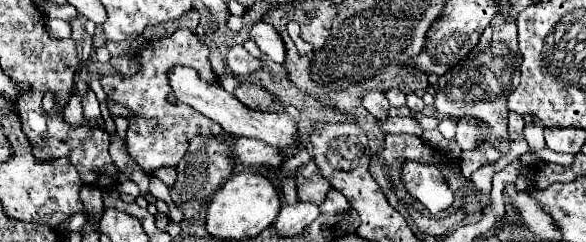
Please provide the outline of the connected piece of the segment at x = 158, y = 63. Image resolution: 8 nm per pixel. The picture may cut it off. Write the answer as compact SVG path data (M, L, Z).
M181 27L169 37L145 41L139 51L139 65L141 71L129 77L123 77L121 73L101 75L101 85L109 101L119 103L133 113L133 117L129 117L129 127L127 127L127 151L141 165L145 173L153 173L159 167L175 167L183 159L189 141L197 135L229 137L219 125L213 125L211 119L199 115L189 105L179 101L177 103L167 101L167 95L173 93L169 85L169 69L173 69L175 65L193 67L197 69L203 81L213 85L219 83L209 63L209 47L201 43L195 33Z

